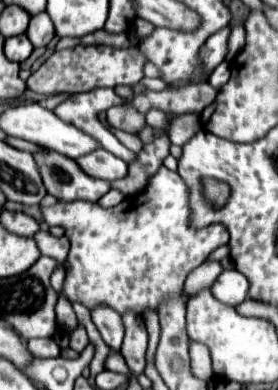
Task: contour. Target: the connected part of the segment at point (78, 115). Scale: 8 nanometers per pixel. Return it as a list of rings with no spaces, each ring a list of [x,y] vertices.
[[[93,88],[87,94],[77,94],[75,98],[69,100],[69,104],[59,104],[53,108],[53,114],[57,114],[57,118],[61,118],[67,124],[77,126],[79,130],[87,132],[89,136],[93,136],[101,148],[109,150],[111,154],[119,156],[121,160],[125,160],[129,164],[129,160],[133,160],[135,152],[127,150],[97,118],[99,112],[115,106],[115,104],[123,104],[125,100],[121,100],[121,96],[115,94],[113,88]]]

